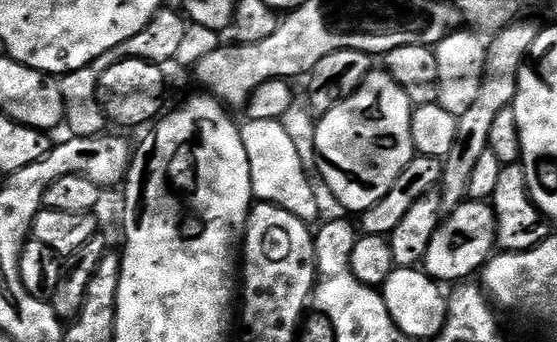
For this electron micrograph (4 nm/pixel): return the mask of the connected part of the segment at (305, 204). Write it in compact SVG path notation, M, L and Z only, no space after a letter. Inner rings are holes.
M246 121L241 126L244 151L248 151L248 167L252 179L254 201L275 205L284 211L292 211L307 223L314 223L318 217L318 197L310 186L311 174L304 171L300 155L292 144L288 131L284 131L281 121Z

